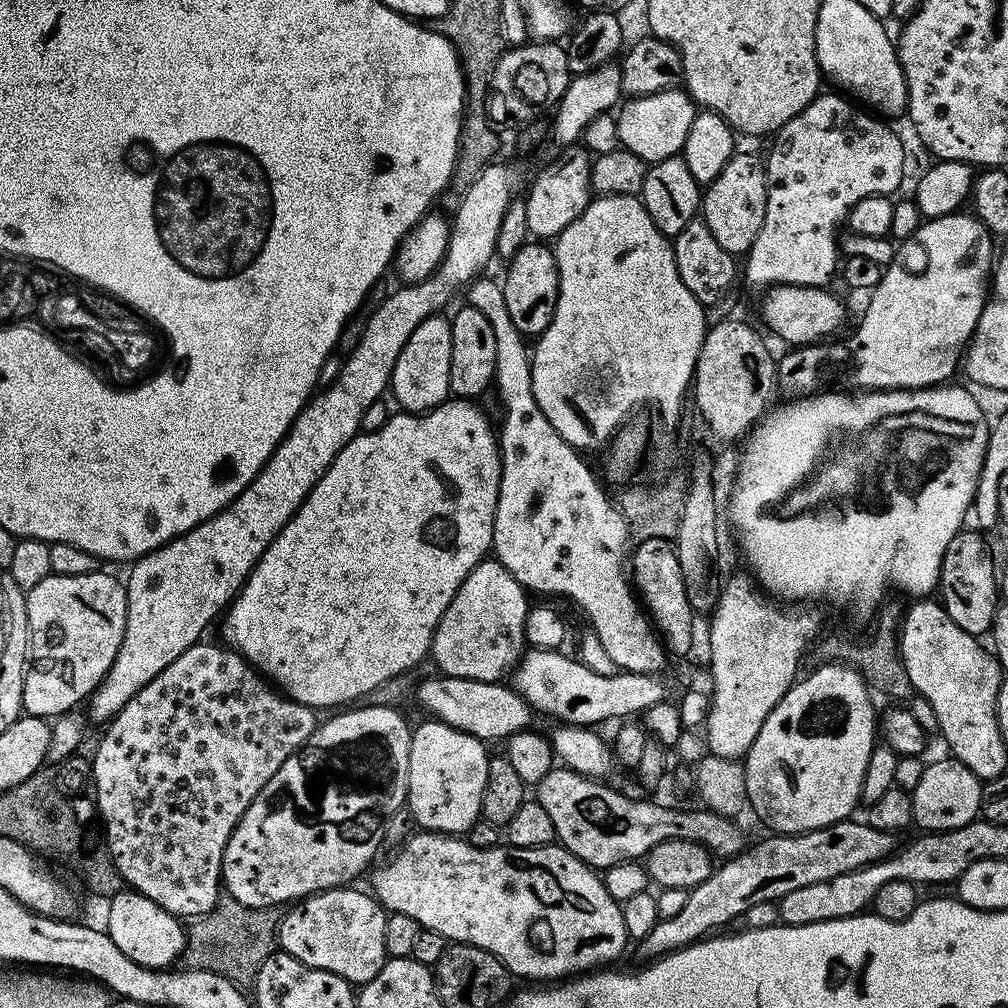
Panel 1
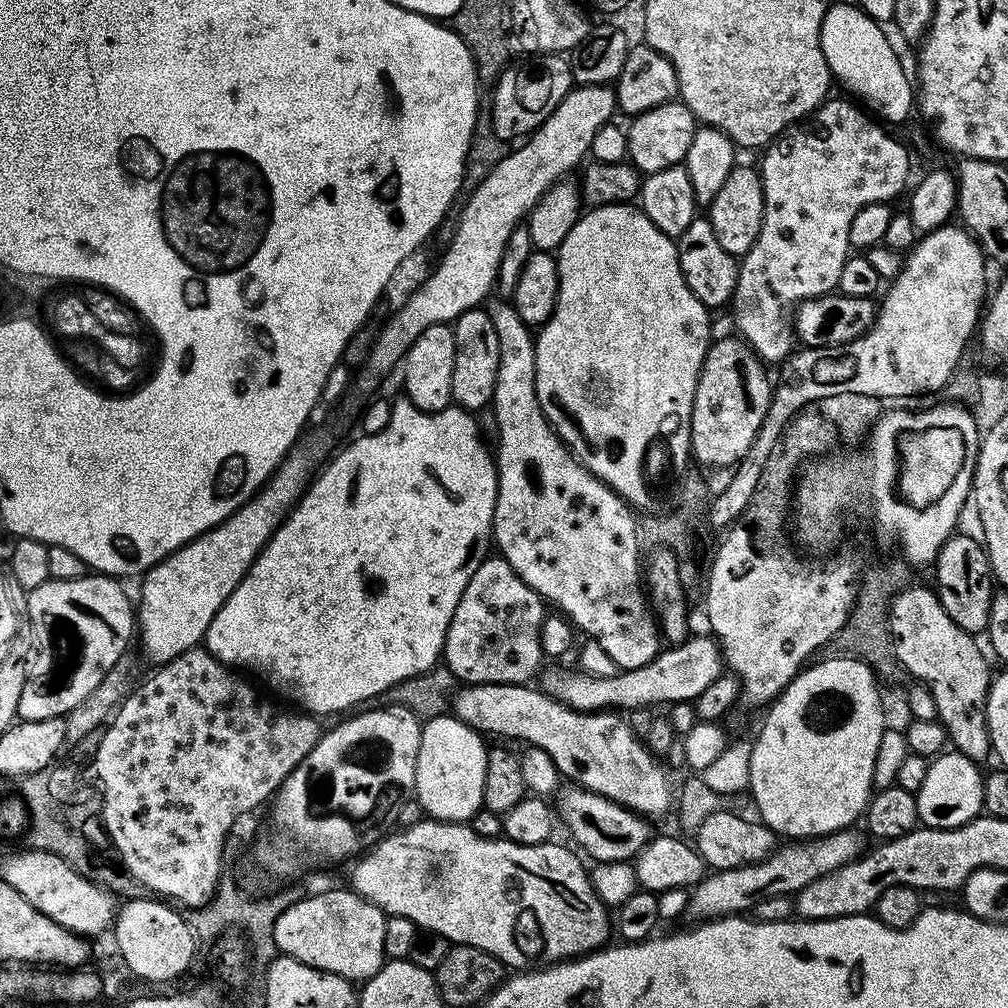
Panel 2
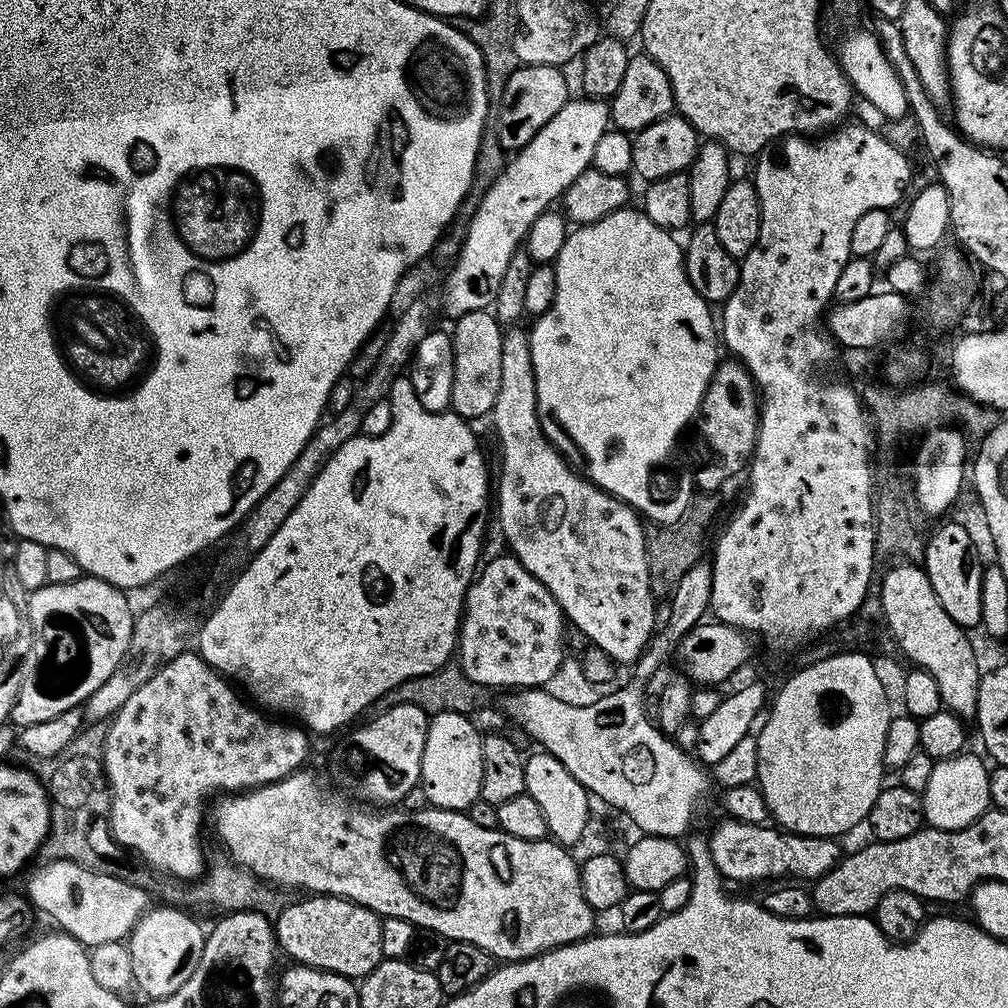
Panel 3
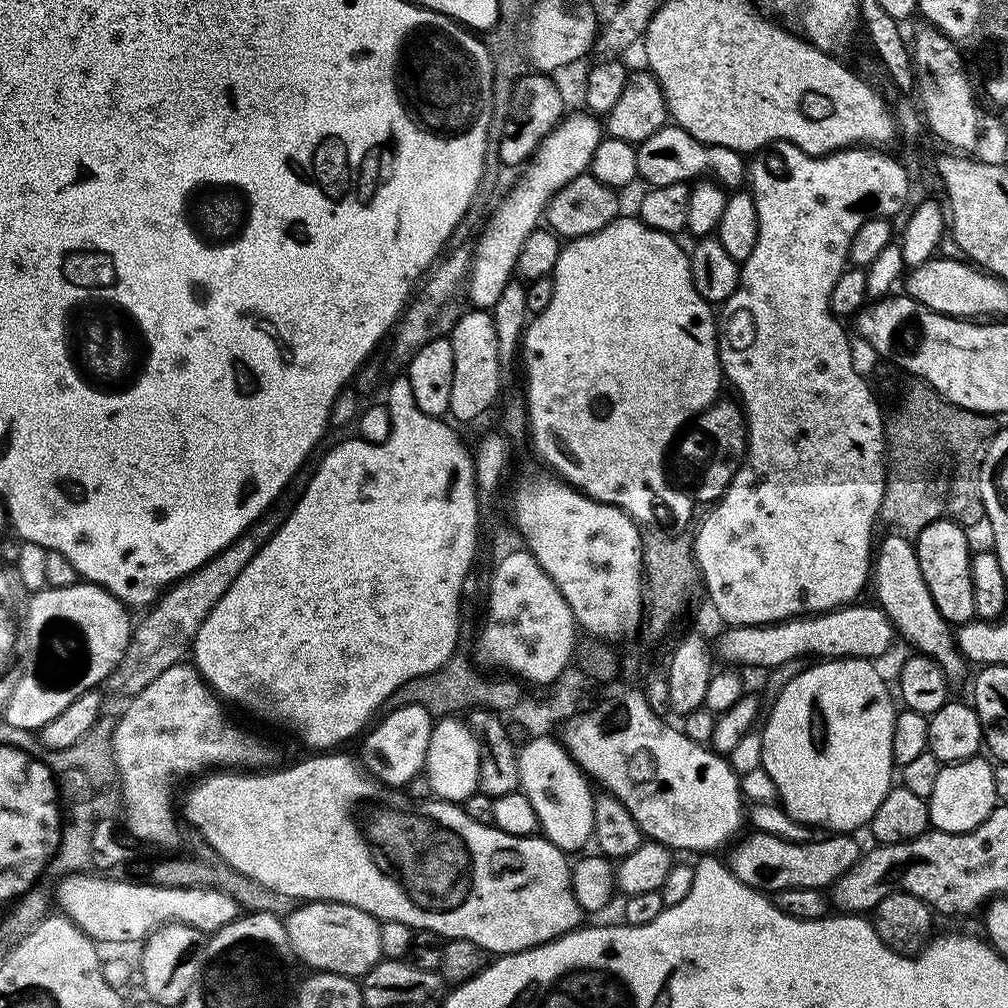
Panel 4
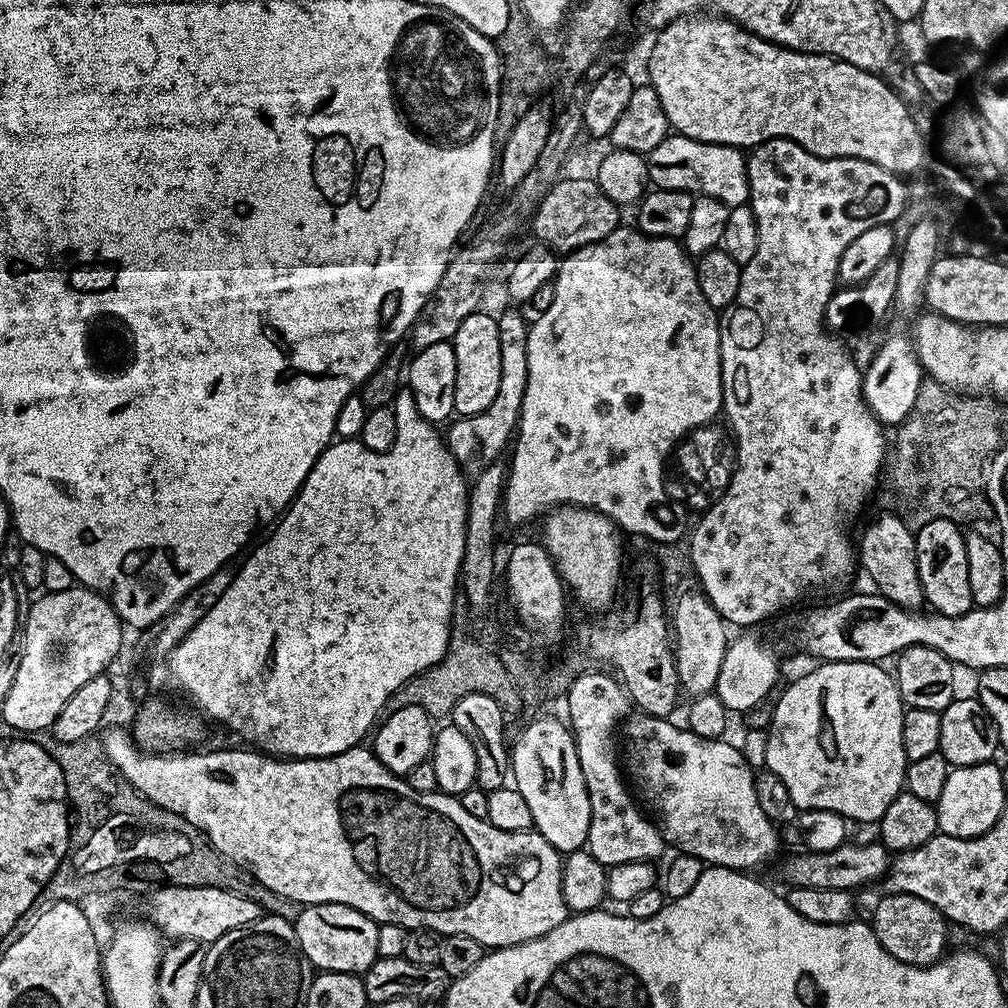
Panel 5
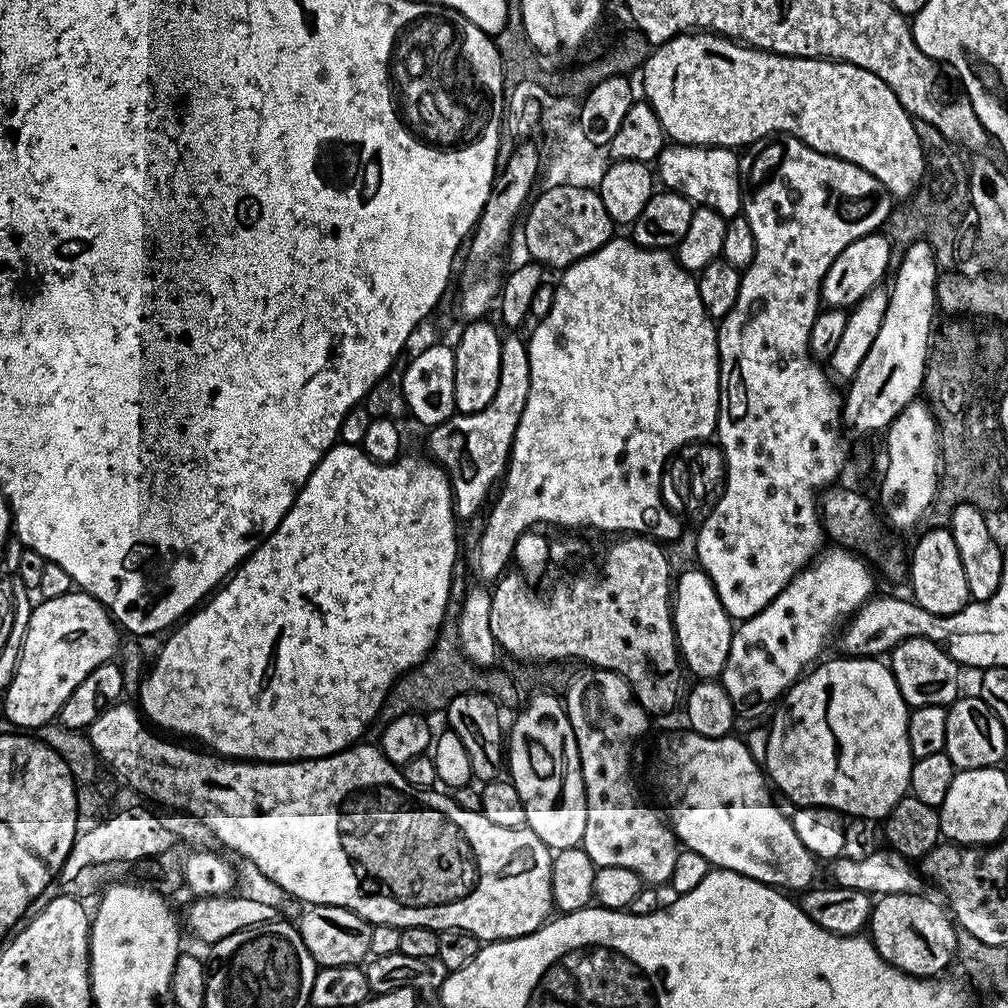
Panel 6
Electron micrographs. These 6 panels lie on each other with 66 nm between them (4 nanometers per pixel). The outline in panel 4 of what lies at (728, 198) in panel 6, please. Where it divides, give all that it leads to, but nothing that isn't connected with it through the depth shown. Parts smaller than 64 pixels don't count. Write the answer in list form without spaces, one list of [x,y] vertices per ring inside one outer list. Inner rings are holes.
[[[665,126],[658,129],[650,138],[646,138],[646,142],[638,145],[636,150],[638,158],[637,177],[642,181],[645,180],[645,185],[657,188],[658,186],[670,186],[671,184],[688,184],[689,182],[699,181],[701,178],[707,177],[709,174],[715,183],[723,186],[728,190],[736,190],[741,187],[740,184],[746,180],[746,160],[743,155],[729,148],[714,148],[709,145],[698,142],[698,138],[694,138],[690,134],[686,134],[686,130],[675,126]]]

